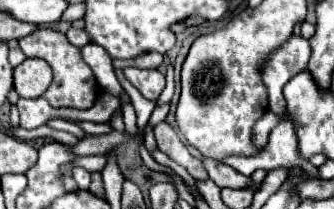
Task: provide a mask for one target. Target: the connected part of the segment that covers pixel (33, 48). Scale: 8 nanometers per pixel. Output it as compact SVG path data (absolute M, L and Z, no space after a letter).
M39 28L33 34L25 36L19 40L21 50L25 52L27 58L43 58L51 64L53 68L53 82L47 88L47 92L43 94L43 98L51 104L51 106L71 106L71 108L91 108L97 92L99 92L99 84L91 72L91 68L83 62L81 58L81 50L77 46L73 46L65 34L55 32L51 28Z

